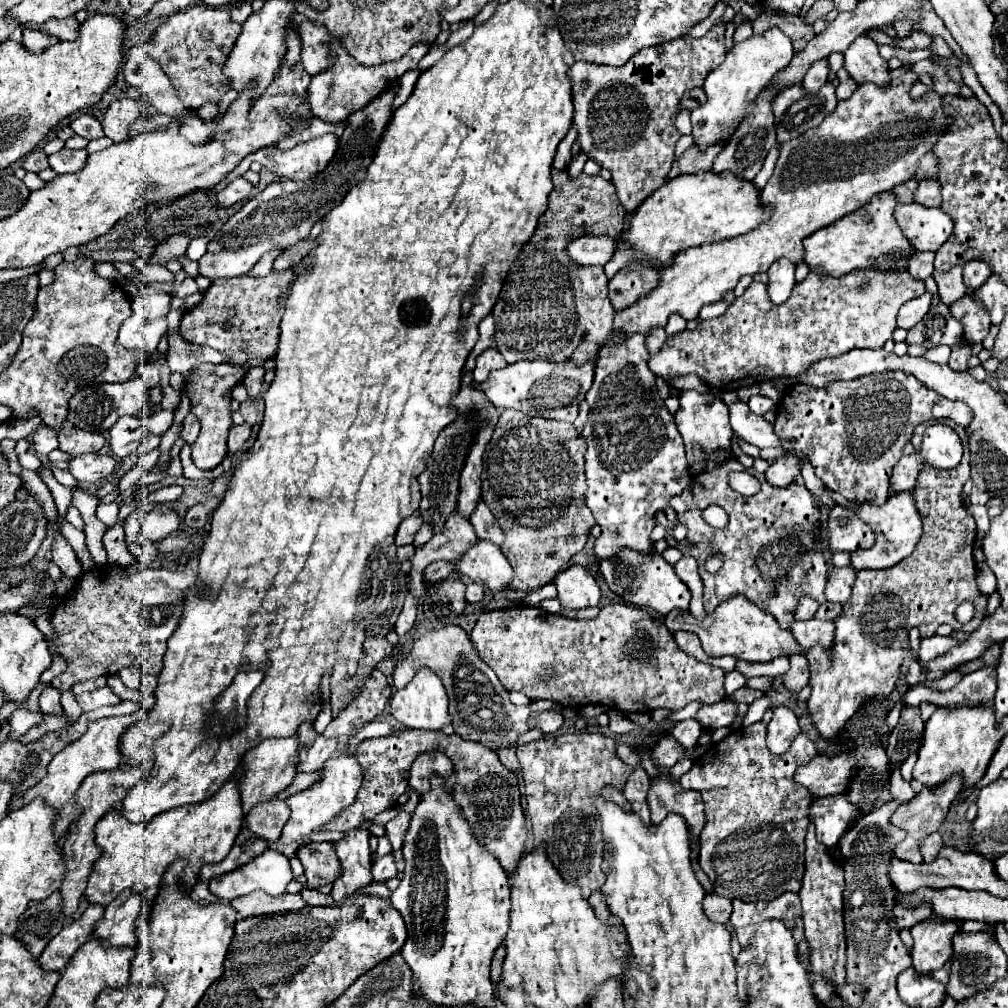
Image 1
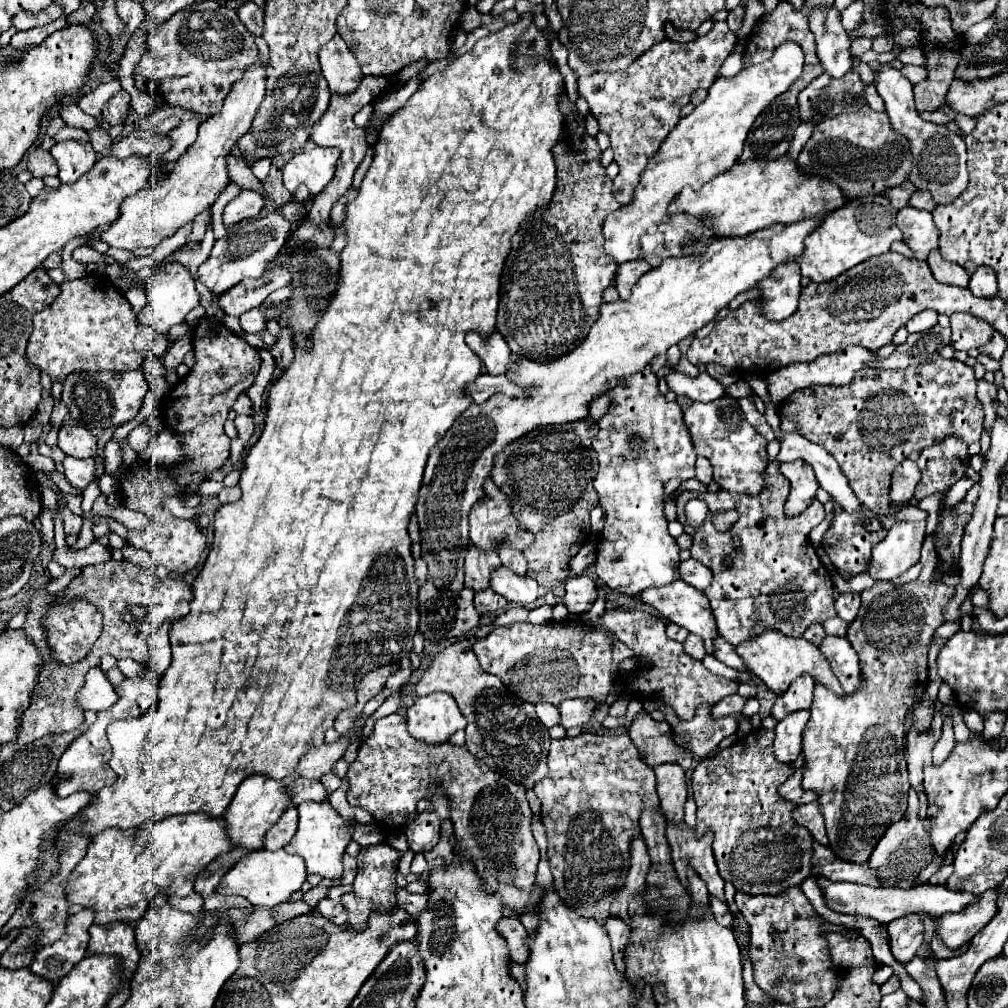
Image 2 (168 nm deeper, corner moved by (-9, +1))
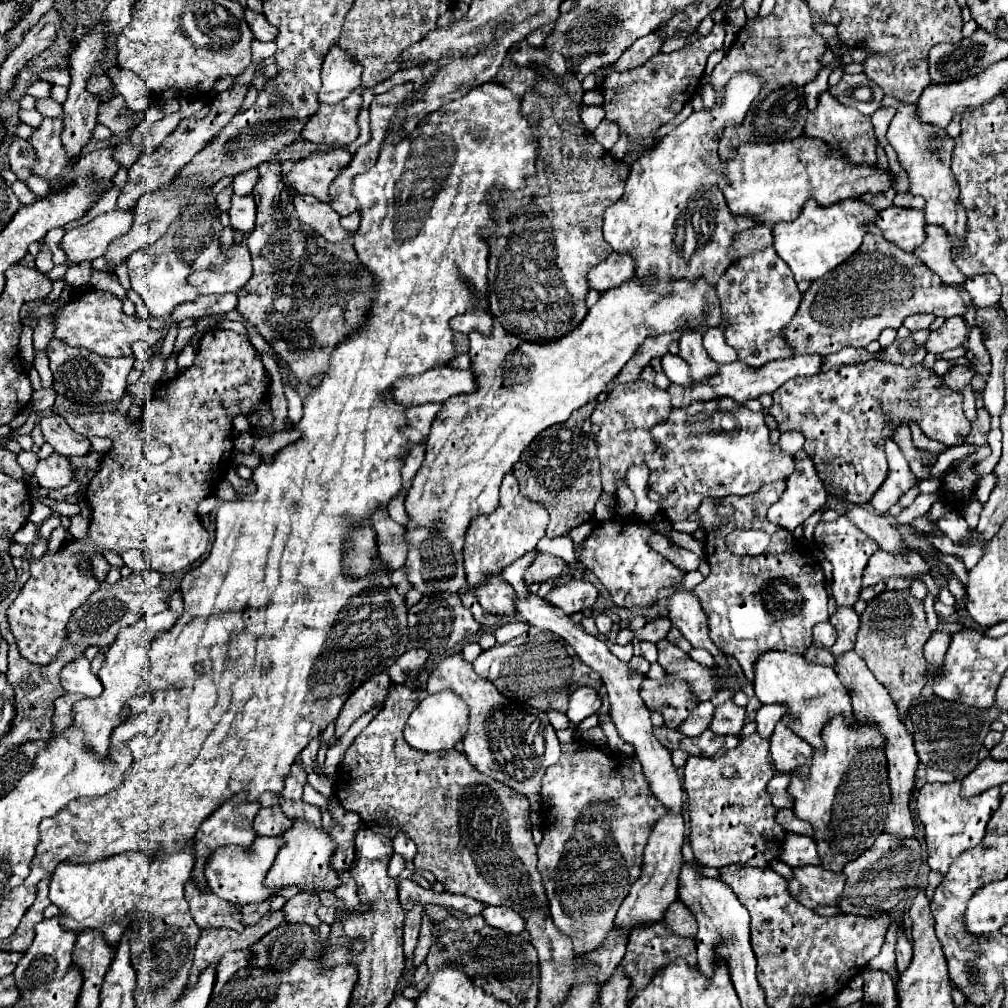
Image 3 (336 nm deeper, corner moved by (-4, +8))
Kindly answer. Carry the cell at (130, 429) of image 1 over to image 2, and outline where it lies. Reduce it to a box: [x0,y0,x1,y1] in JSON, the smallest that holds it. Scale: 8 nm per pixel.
[104,439,122,475]

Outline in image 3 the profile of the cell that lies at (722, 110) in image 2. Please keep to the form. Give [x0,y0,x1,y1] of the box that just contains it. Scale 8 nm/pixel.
[603,72,761,296]

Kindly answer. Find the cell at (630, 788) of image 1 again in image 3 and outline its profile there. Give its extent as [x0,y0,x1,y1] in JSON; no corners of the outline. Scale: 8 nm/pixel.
[619,922,697,1002]

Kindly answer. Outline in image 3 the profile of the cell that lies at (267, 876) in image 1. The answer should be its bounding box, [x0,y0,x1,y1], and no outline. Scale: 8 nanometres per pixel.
[205,836,285,906]

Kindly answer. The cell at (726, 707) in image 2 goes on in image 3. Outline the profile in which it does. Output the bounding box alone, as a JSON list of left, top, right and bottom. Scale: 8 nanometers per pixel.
[677,702,715,738]

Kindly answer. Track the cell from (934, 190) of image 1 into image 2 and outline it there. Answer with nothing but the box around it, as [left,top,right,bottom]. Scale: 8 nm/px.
[910,191,936,211]

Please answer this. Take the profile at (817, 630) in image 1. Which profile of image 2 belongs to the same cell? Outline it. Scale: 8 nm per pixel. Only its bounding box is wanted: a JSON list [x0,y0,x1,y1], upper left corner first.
[818,635,860,693]

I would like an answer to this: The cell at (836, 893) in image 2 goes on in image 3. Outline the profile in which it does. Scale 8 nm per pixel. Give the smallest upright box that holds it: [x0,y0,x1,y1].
[787,866,843,908]

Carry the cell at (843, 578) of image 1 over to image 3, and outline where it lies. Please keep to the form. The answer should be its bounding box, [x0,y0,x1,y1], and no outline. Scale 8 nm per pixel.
[829,608,859,656]

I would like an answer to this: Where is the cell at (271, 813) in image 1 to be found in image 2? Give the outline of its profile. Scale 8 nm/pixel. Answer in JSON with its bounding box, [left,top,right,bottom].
[264,807,298,851]

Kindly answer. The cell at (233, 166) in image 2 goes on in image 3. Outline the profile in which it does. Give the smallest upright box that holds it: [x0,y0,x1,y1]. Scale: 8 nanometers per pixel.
[295,194,355,242]

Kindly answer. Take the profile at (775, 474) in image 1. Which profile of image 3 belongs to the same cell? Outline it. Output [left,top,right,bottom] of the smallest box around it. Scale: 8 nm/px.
[767,450,827,532]

